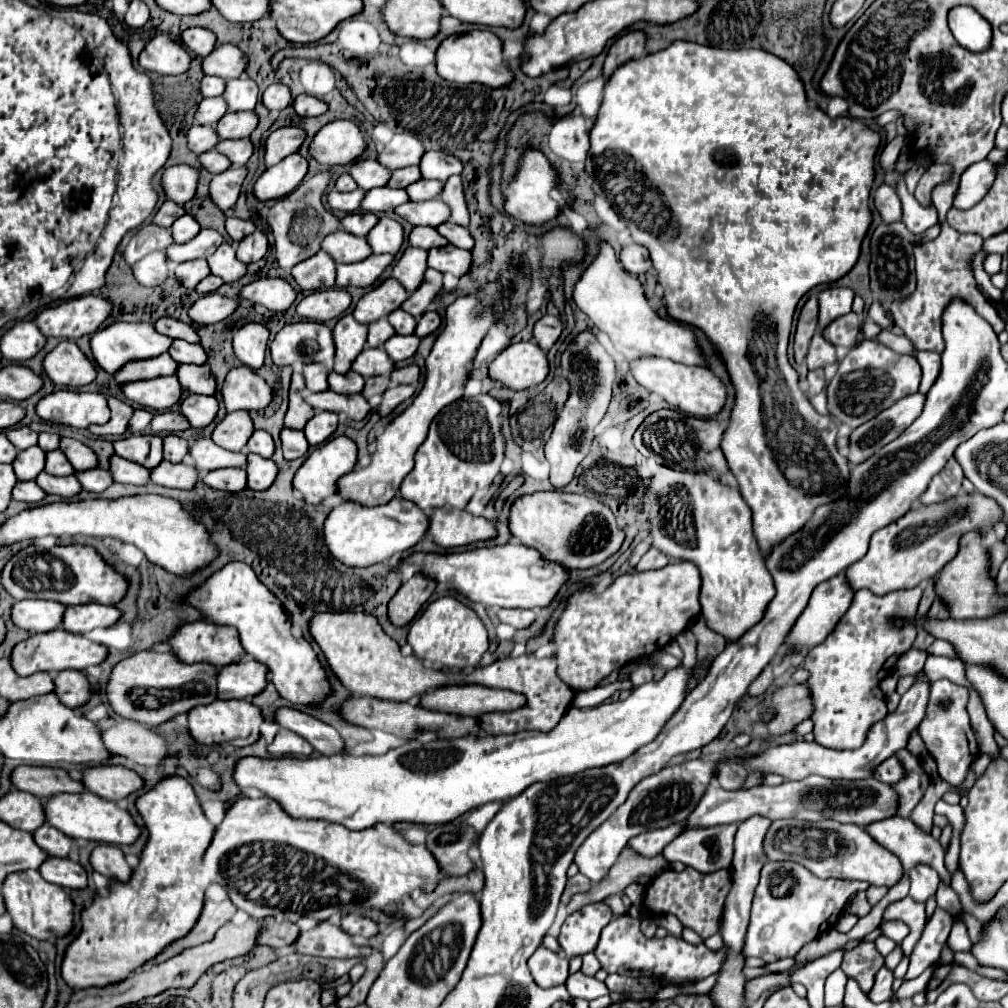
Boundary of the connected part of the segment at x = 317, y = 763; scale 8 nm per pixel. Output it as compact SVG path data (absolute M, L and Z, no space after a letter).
M696 662L690 670L676 666L666 670L660 680L632 690L626 700L590 710L570 708L550 732L526 730L510 736L466 736L458 740L418 738L382 756L250 756L236 762L234 782L240 788L264 792L294 818L336 822L350 830L362 830L376 822L446 824L480 804L510 800L534 782L548 782L626 760L662 732L670 716L686 700L688 684L702 680L708 668L706 662Z

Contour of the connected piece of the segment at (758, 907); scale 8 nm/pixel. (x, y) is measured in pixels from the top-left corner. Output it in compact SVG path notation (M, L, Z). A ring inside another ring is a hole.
M766 862L760 874L760 882L754 890L752 914L746 932L746 944L742 946L742 956L756 956L768 962L794 956L818 934L834 928L850 896L866 890L868 886L870 884L860 880L822 880L796 862ZM836 910L838 918L832 918Z

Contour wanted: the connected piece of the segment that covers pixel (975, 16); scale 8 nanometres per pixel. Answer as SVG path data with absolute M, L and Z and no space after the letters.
M972 6L950 10L950 30L960 46L972 52L986 52L992 46L992 26Z

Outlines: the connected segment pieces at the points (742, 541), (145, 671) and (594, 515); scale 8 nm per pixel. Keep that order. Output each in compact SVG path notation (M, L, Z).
M674 472L682 476L682 488L690 492L694 540L690 540L690 544L678 544L678 540L670 540L670 558L688 560L698 566L702 576L702 616L714 632L726 636L726 640L732 642L762 620L766 604L776 594L772 576L766 570L752 534L752 512L740 492L720 482L720 478L714 478L706 472Z
M142 650L124 658L112 668L106 686L106 698L118 716L142 722L146 726L158 726L176 714L186 714L194 706L210 704L216 698L216 672L218 668L210 664L184 664L176 656L172 656L172 652L160 654L160 652Z
M556 490L516 498L510 506L508 528L520 544L538 550L544 560L558 562L564 568L592 568L610 558L624 540L624 532L606 504L596 498Z

